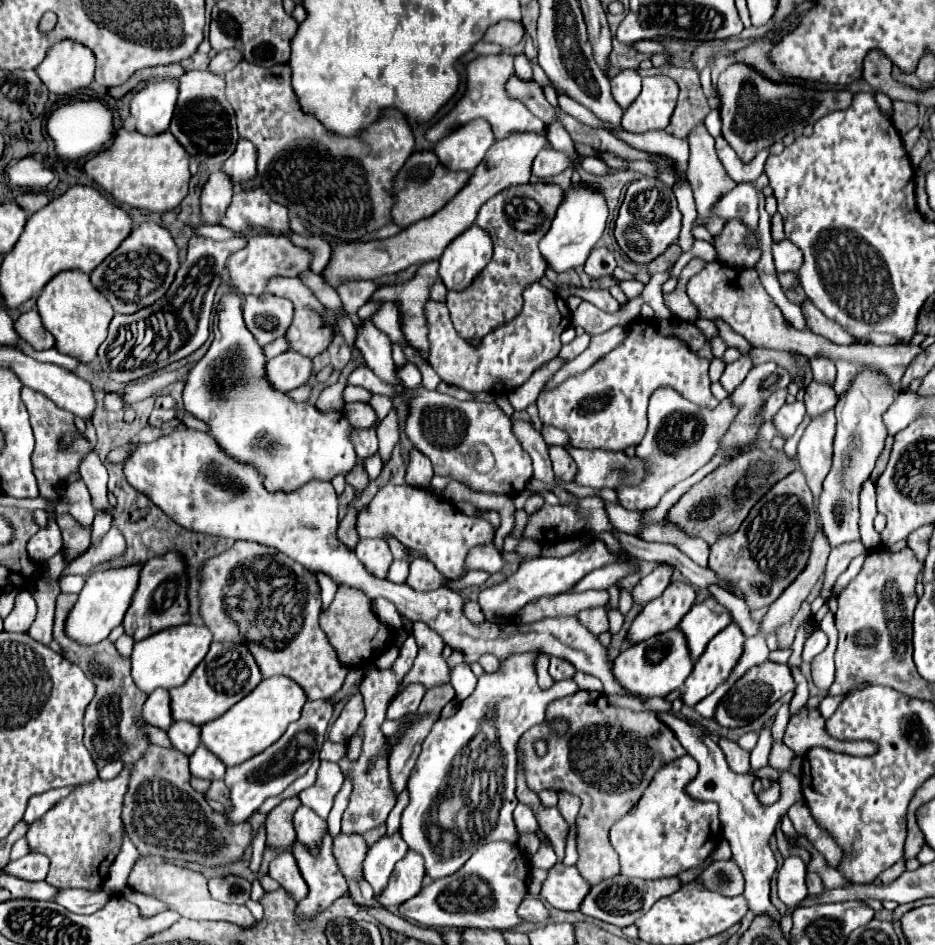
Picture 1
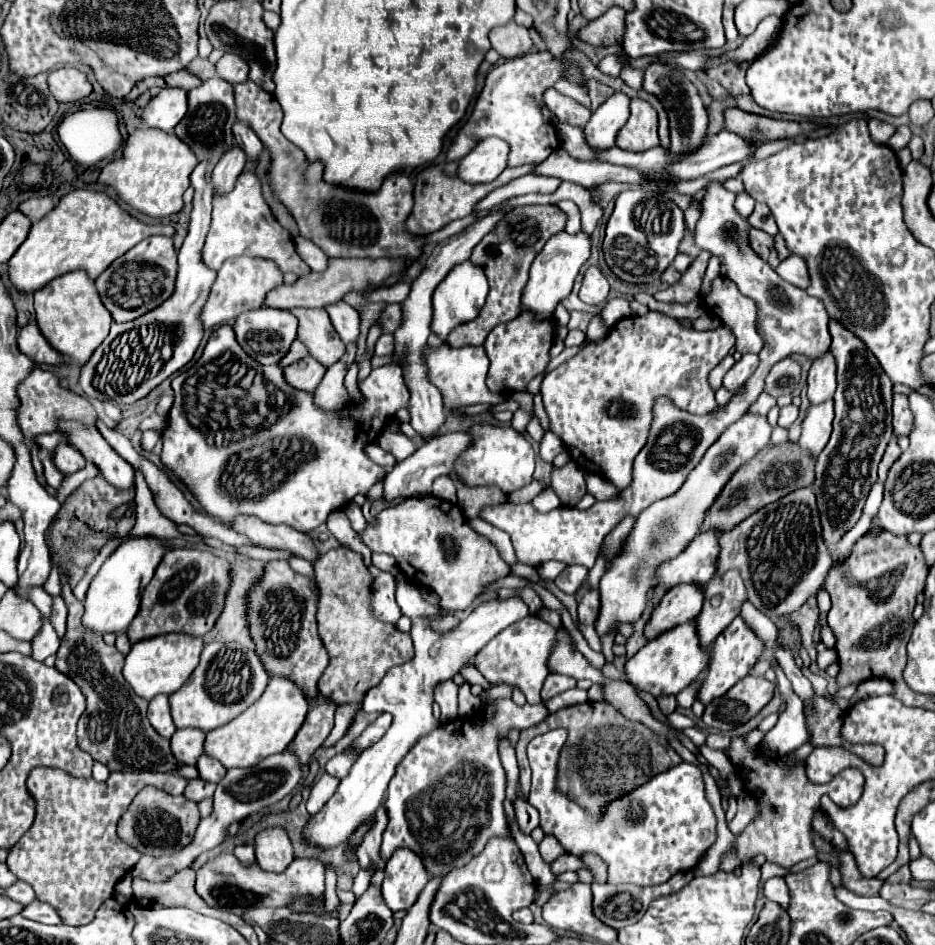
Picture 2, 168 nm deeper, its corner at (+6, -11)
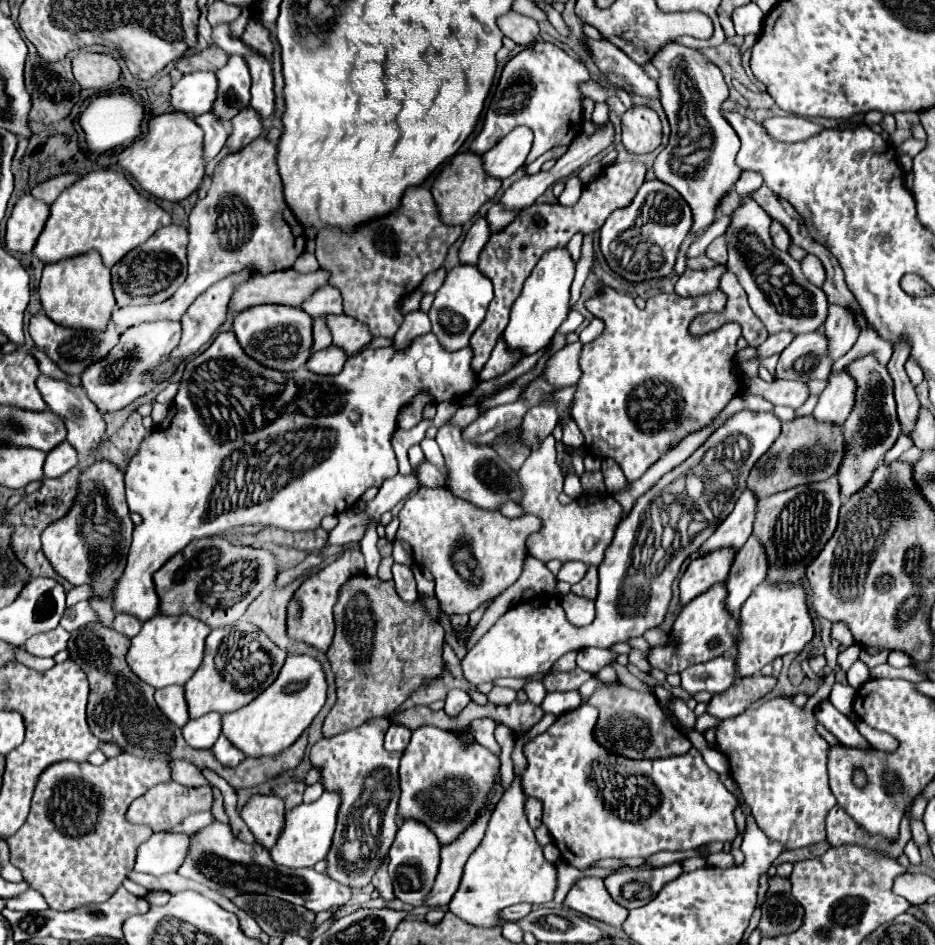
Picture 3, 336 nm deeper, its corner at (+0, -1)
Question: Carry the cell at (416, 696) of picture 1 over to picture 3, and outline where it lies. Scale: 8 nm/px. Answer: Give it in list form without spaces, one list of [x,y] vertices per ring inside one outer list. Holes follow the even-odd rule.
[[[374,717],[356,729],[334,737],[324,737],[310,749],[310,761],[314,767],[322,769],[322,783],[326,791],[342,793],[336,835],[326,857],[326,873],[346,887],[364,887],[370,883],[398,829],[396,807],[400,797],[400,753],[390,753],[382,747],[388,727],[390,721],[386,717]]]

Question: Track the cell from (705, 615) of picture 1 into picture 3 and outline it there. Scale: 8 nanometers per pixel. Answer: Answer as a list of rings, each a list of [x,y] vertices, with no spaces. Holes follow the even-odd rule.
[[[750,537],[744,543],[744,547],[736,553],[726,579],[726,609],[730,615],[738,615],[740,607],[750,597],[750,593],[764,581],[766,569],[768,561],[764,549],[754,537]]]

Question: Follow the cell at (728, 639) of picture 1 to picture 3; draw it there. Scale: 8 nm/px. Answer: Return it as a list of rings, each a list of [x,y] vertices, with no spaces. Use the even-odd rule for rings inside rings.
[[[762,583],[754,589],[748,601],[742,605],[738,615],[740,639],[736,643],[736,675],[748,677],[760,673],[766,663],[772,663],[776,657],[786,653],[798,653],[812,639],[812,619],[808,615],[808,607],[804,601],[802,585],[778,587],[770,583]]]

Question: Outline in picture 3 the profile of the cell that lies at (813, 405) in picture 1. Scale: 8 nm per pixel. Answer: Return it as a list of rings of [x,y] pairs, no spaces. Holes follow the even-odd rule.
[[[830,305],[828,319],[824,323],[824,333],[828,339],[828,359],[836,363],[840,357],[844,357],[852,349],[860,329],[848,309]]]

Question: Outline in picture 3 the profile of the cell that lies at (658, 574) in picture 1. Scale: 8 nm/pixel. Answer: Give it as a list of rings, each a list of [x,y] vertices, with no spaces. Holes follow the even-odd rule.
[[[744,491],[740,499],[736,501],[732,513],[718,525],[716,533],[704,541],[704,545],[698,549],[698,555],[704,557],[718,549],[734,549],[738,551],[752,531],[754,521],[754,509],[756,509],[756,497],[752,491]]]

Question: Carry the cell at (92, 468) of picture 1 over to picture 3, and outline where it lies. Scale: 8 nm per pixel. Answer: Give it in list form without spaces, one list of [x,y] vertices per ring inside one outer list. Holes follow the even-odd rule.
[[[62,441],[60,445],[56,445],[56,449],[52,449],[52,453],[48,453],[46,463],[44,463],[44,475],[60,477],[76,465],[78,465],[76,449],[68,441]]]

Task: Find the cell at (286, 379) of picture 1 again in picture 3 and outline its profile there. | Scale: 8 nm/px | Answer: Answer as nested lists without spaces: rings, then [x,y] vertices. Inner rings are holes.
[[[330,345],[322,351],[316,351],[312,353],[312,357],[308,359],[308,369],[312,373],[320,373],[320,375],[336,375],[340,373],[340,369],[344,367],[344,361],[346,361],[346,353],[336,347],[336,345]]]

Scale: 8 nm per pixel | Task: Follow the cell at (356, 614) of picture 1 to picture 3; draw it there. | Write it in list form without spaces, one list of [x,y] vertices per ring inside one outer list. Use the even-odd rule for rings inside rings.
[[[366,573],[348,579],[340,587],[334,619],[336,635],[328,649],[328,661],[334,671],[338,701],[324,721],[324,737],[354,729],[372,717],[386,717],[424,679],[436,677],[444,669],[444,627],[428,619],[420,601],[404,603],[394,589],[394,581],[382,581]]]

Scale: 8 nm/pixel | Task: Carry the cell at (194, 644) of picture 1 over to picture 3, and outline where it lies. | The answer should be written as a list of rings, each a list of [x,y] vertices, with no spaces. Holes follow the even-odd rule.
[[[156,615],[148,619],[142,625],[142,631],[132,639],[130,651],[126,655],[128,667],[148,685],[154,689],[168,687],[168,685],[184,685],[198,669],[202,663],[202,653],[204,653],[204,639],[208,637],[212,629],[190,617],[190,615],[180,615],[180,617],[166,617],[166,615]]]

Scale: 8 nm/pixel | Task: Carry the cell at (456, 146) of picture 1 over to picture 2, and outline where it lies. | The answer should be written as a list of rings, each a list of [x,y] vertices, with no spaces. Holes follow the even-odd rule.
[[[484,139],[470,155],[458,161],[458,177],[466,183],[490,183],[508,167],[508,153],[510,145],[504,139]]]

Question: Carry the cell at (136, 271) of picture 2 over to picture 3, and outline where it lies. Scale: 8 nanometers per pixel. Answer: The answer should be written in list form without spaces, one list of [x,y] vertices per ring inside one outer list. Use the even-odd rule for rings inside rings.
[[[182,225],[160,227],[146,243],[132,249],[112,267],[112,289],[118,307],[166,301],[186,279],[188,231]]]

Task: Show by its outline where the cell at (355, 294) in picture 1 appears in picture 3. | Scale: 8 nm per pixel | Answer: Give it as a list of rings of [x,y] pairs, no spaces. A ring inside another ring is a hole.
[[[438,269],[438,271],[432,271],[428,273],[428,277],[418,285],[418,289],[422,293],[436,293],[436,289],[442,285],[444,281],[444,275],[446,275],[446,269]]]

